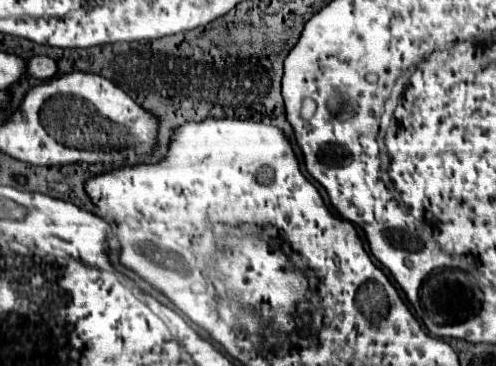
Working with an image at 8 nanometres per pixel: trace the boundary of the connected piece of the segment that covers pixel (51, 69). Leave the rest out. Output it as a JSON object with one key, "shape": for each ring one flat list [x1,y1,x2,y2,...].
{"shape":[[33,56,27,60,27,74,39,80,49,80,57,74,57,62,51,60,49,56]]}

